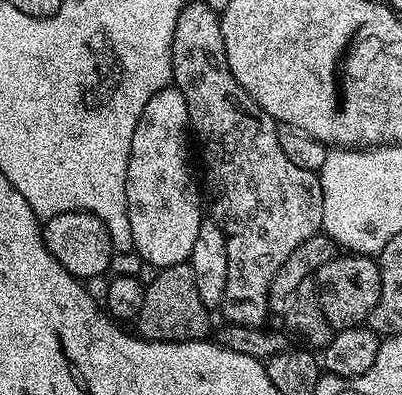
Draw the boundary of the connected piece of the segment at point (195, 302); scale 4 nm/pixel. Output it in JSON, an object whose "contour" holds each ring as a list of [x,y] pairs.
{"contour":[[[172,265],[160,270],[158,278],[145,286],[143,308],[139,311],[135,329],[147,341],[200,341],[208,338],[211,310],[195,291],[195,271],[188,265]]]}

